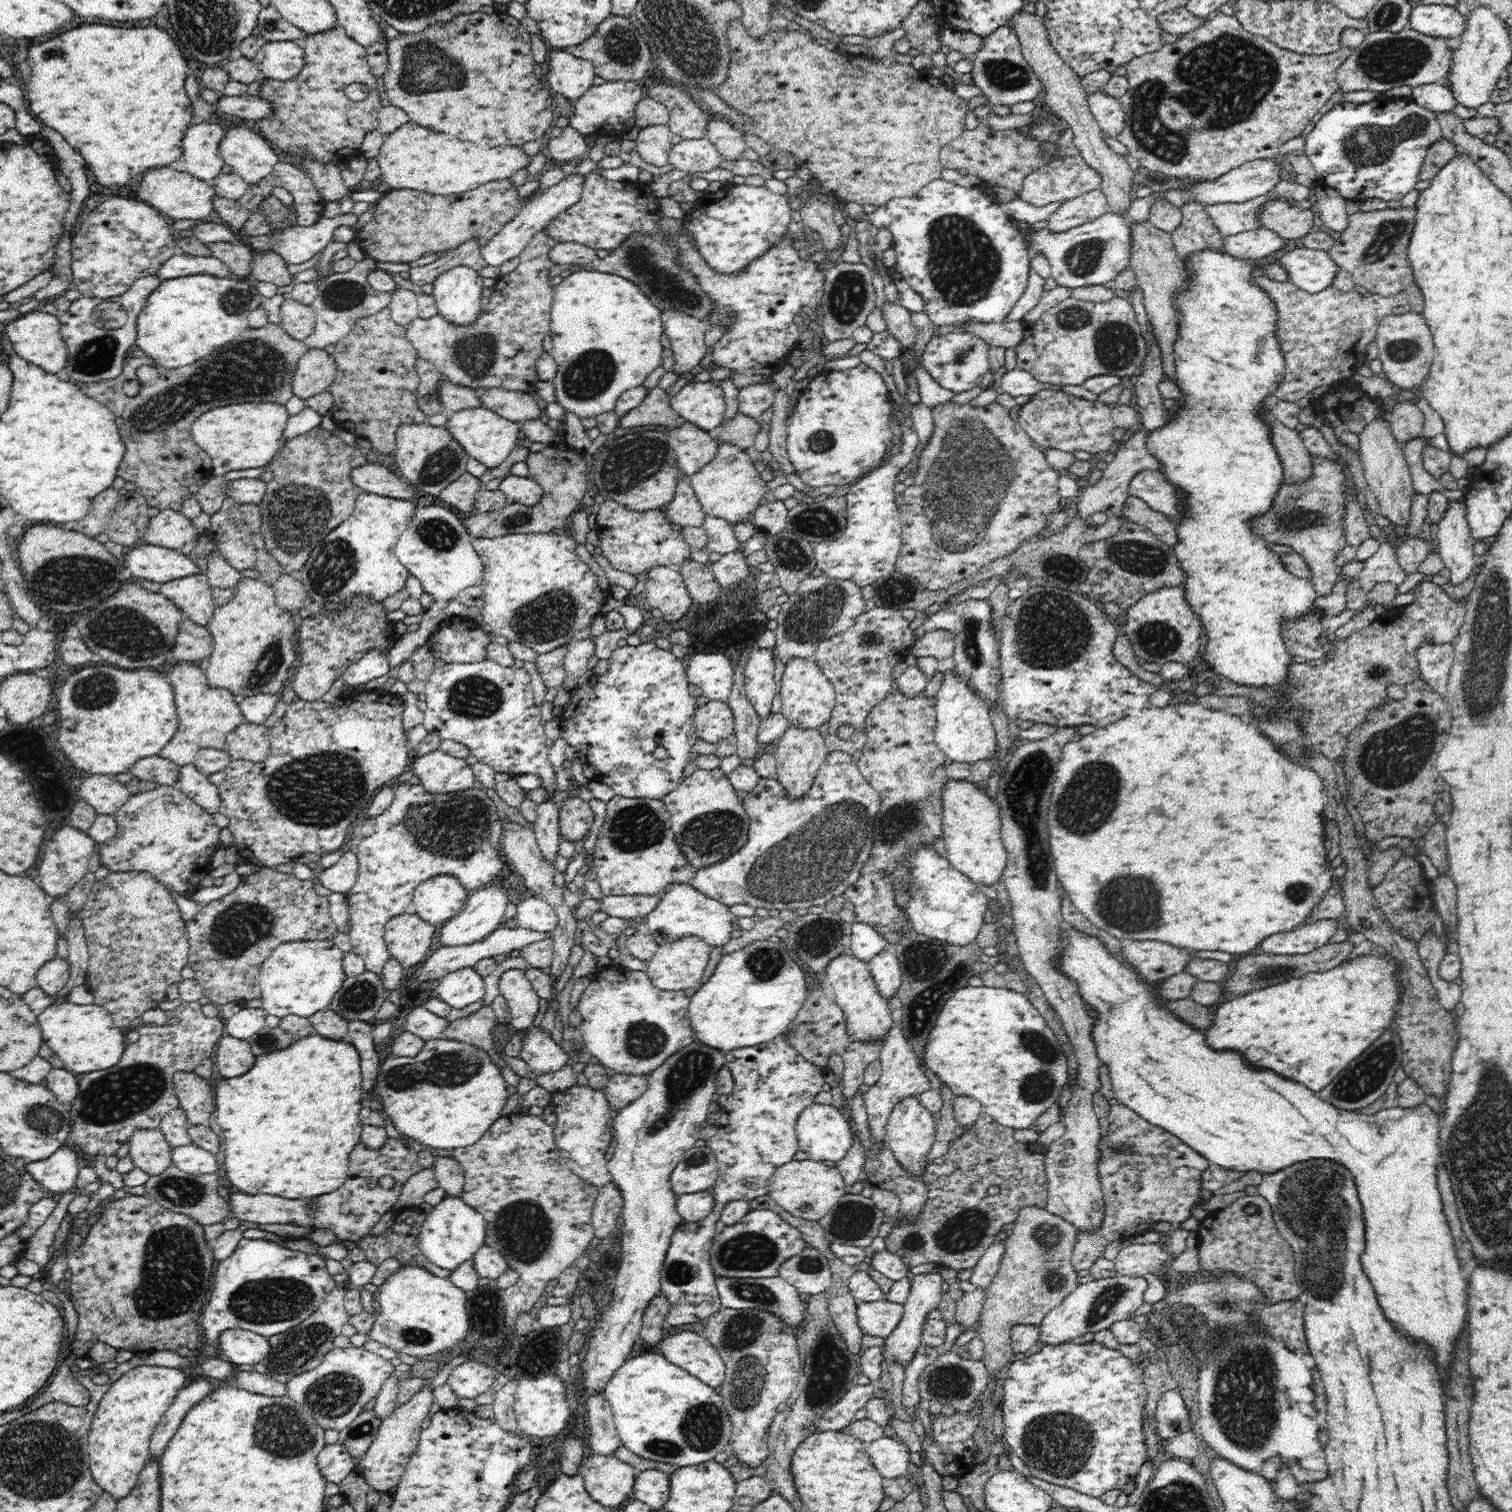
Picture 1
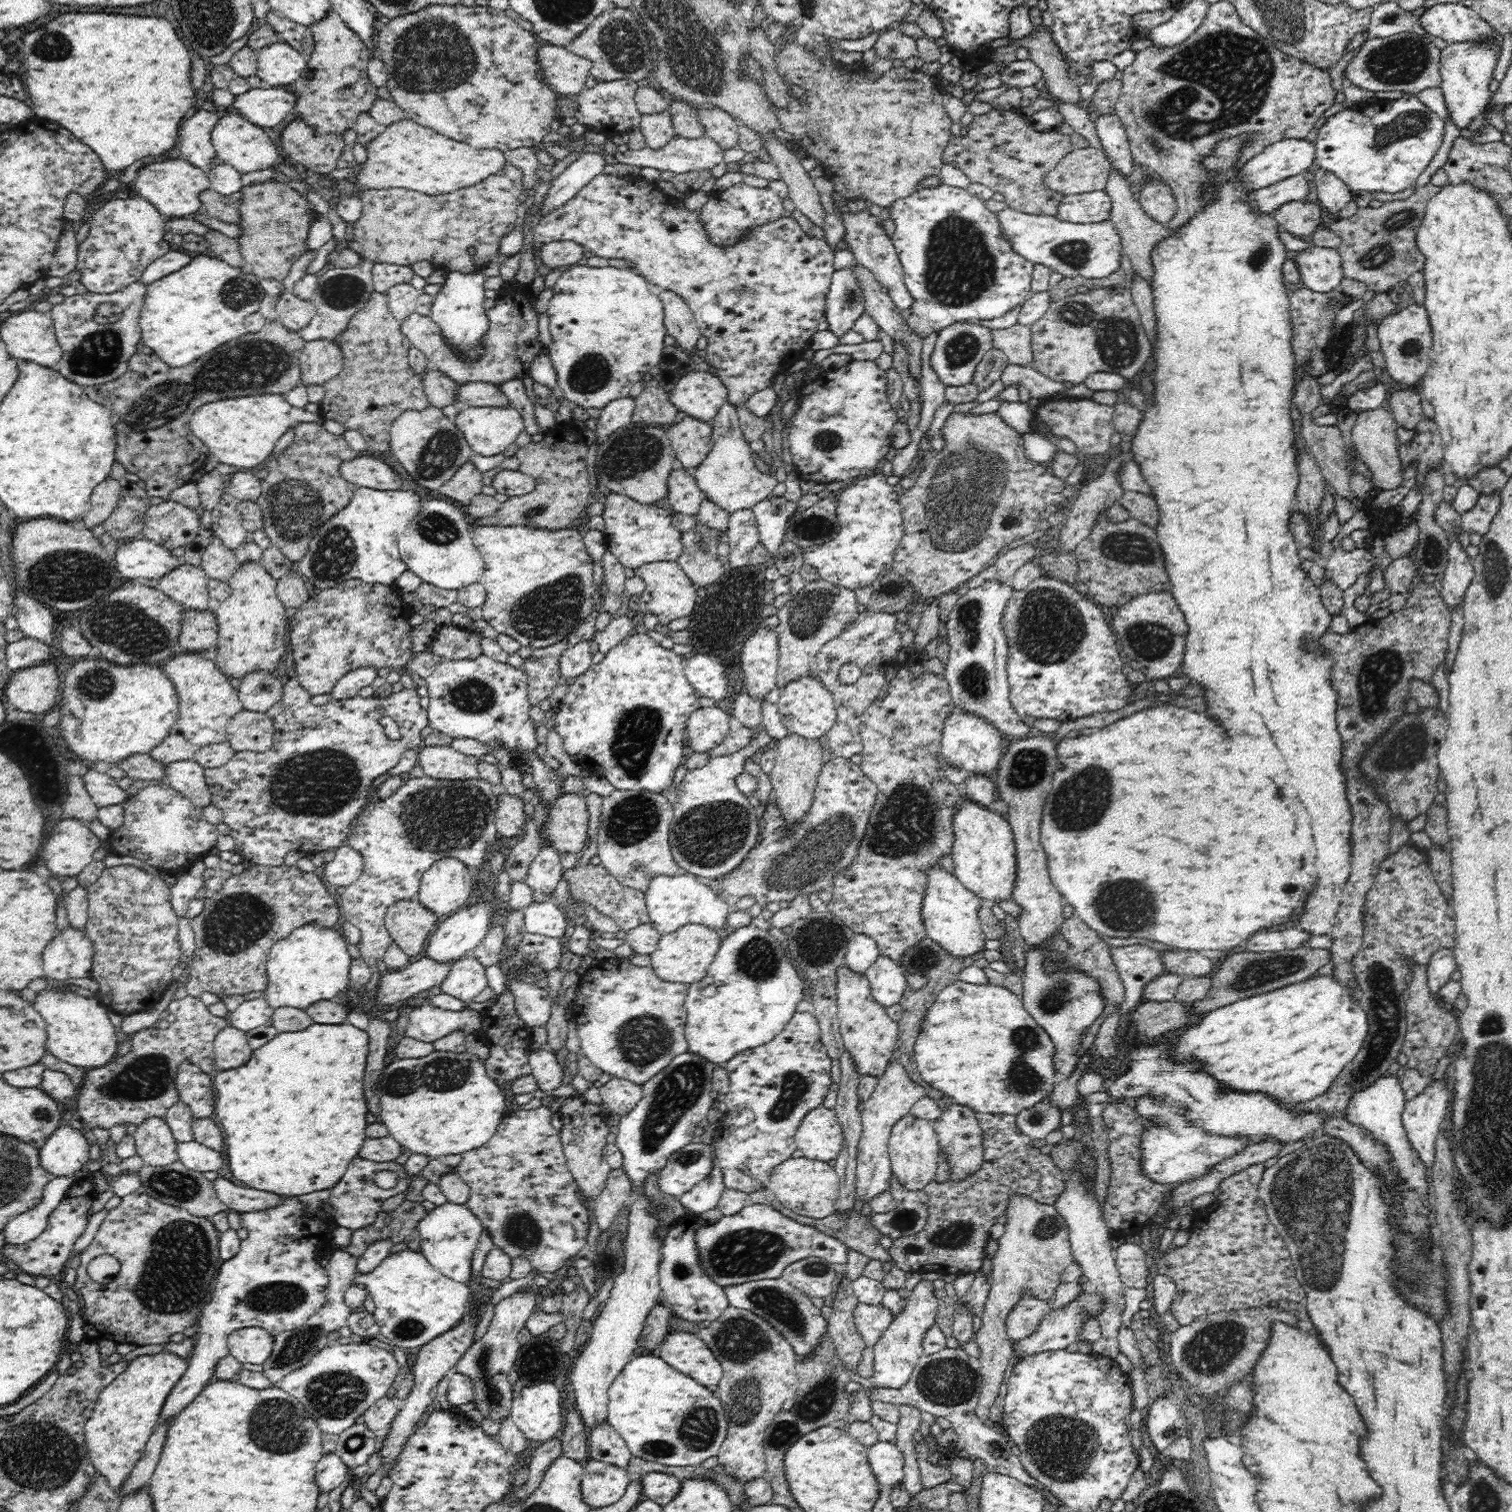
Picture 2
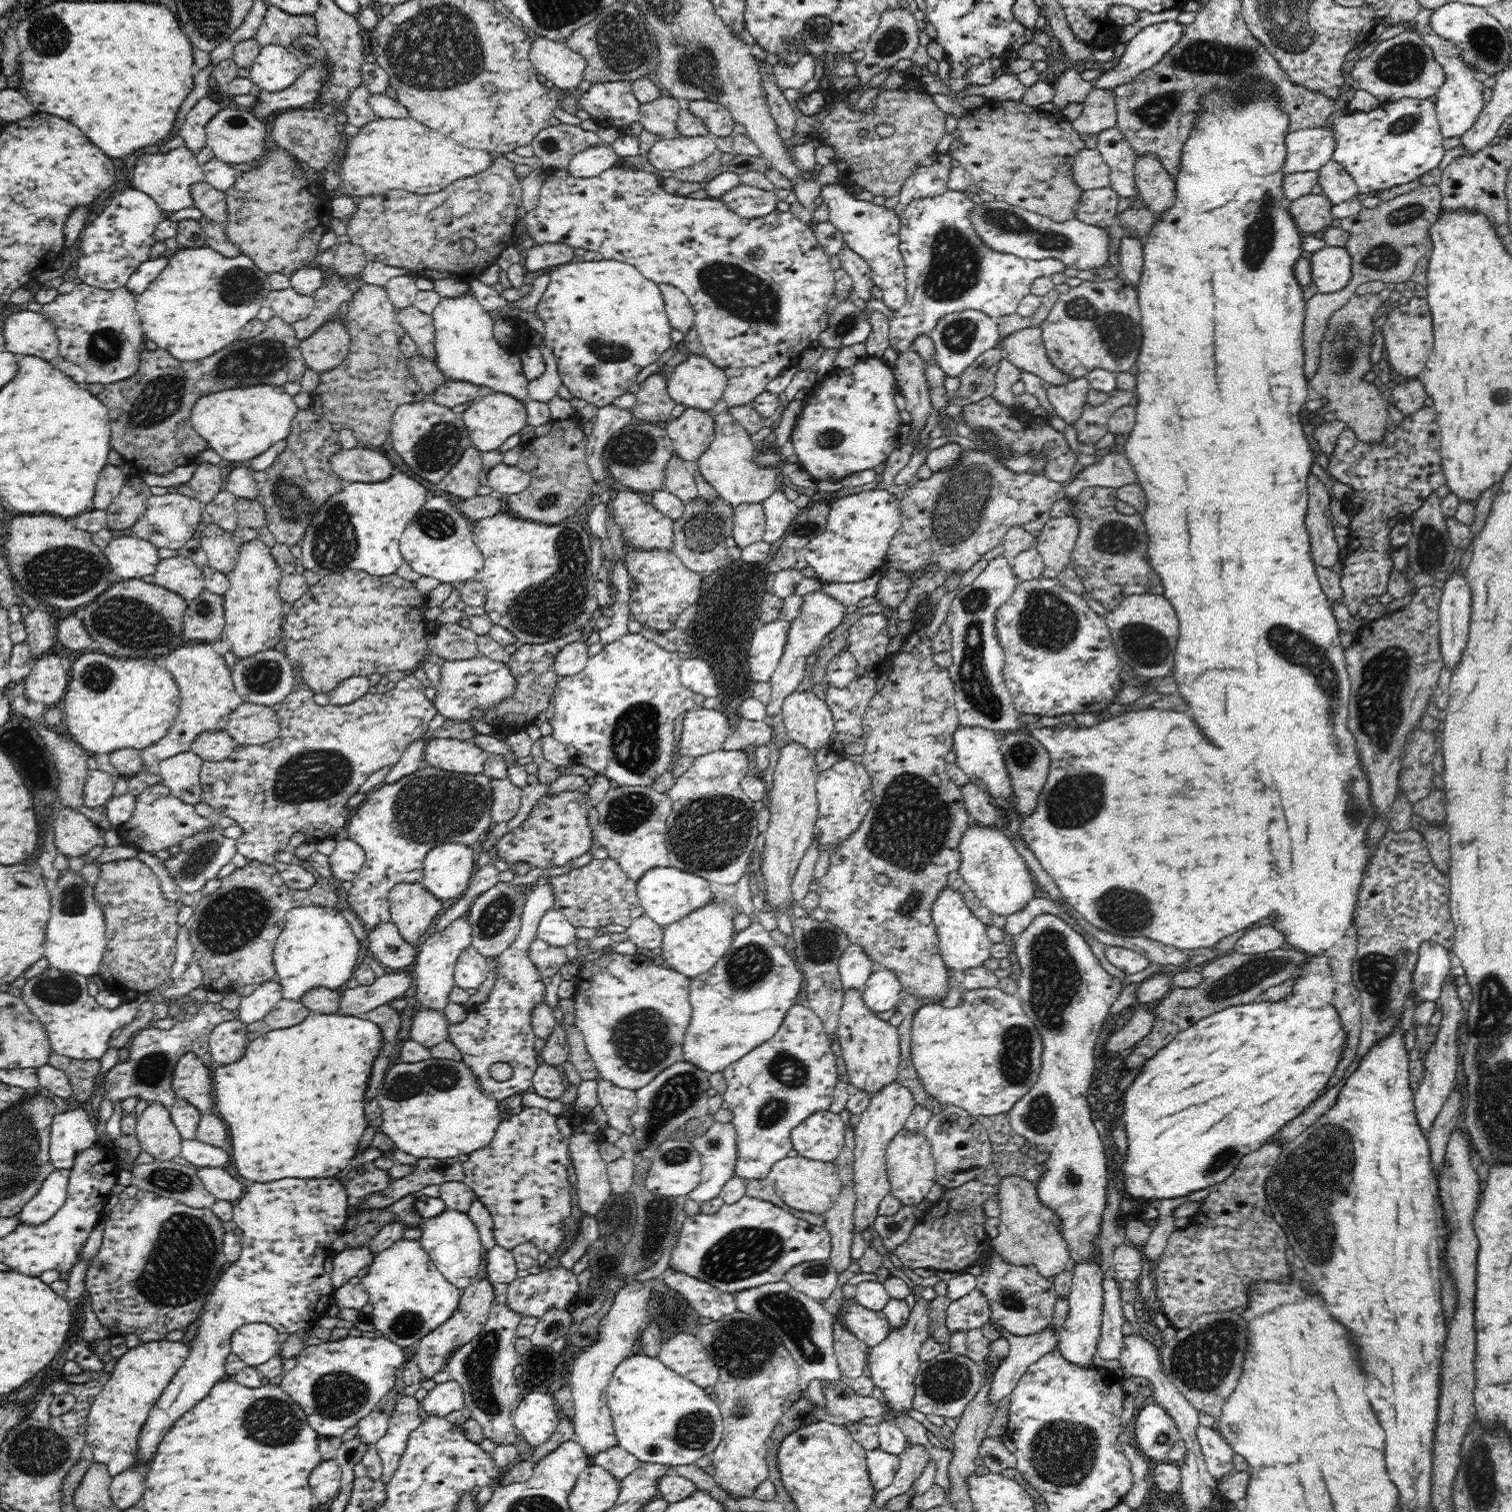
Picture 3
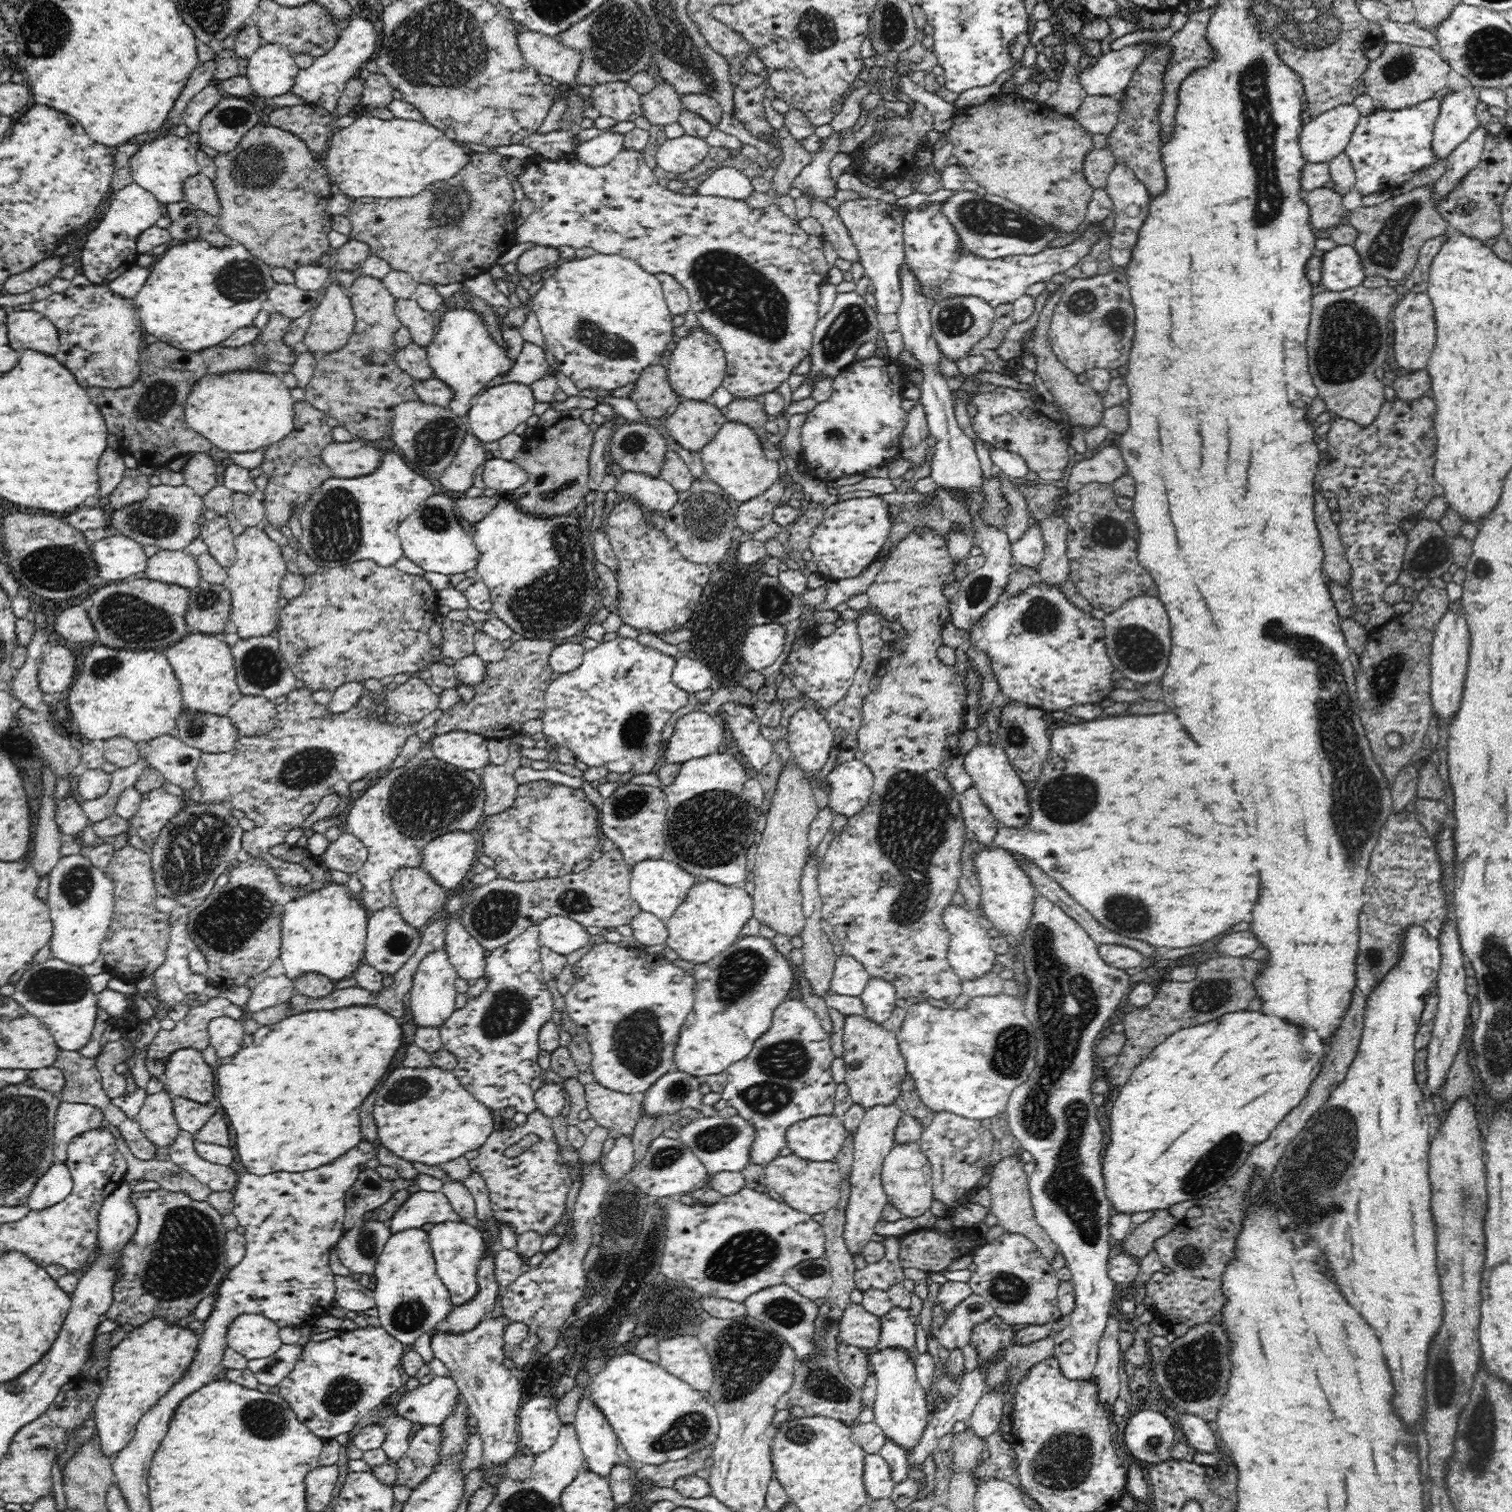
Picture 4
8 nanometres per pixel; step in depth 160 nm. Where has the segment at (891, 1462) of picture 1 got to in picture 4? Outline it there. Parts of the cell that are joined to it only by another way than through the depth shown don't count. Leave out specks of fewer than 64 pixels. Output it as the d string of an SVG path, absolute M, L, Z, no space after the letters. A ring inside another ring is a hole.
M879 1453L865 1454L864 1487L868 1496L875 1500L889 1498L895 1486L888 1462Z

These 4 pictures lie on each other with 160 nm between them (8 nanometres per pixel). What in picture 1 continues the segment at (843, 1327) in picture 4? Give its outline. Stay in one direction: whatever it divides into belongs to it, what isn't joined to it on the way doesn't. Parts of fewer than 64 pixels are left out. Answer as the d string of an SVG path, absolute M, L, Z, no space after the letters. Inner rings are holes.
M887 1298L874 1302L859 1302L857 1319L863 1334L886 1338L898 1326L904 1314L904 1305Z

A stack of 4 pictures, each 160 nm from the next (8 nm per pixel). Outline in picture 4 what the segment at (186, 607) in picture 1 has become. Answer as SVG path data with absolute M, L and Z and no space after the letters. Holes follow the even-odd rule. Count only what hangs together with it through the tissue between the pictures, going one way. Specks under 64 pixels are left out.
M163 549L152 556L145 570L146 578L166 584L177 584L189 591L199 585L200 576L197 561L191 554Z

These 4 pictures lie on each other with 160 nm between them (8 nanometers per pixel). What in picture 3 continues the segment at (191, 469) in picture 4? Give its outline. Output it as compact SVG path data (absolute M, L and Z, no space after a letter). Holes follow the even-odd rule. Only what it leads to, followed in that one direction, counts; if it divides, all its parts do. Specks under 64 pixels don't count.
M207 462L198 463L198 468L188 484L196 492L196 500L202 506L210 504L222 490L219 465Z

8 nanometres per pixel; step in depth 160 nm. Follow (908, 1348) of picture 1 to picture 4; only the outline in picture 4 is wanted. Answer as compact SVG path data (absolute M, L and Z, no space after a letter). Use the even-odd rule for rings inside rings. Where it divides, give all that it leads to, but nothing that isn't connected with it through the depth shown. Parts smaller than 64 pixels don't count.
M899 1346L869 1351L870 1372L877 1378L877 1394L873 1404L874 1422L887 1438L904 1447L906 1452L916 1447L933 1413L926 1391L918 1380L915 1362L916 1359L911 1358L911 1354Z

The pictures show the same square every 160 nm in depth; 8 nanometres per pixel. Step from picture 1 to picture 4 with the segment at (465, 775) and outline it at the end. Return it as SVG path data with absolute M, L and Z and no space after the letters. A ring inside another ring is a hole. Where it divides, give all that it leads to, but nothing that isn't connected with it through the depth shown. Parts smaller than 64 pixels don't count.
M447 732L433 737L431 750L442 762L480 772L490 764L488 741L487 737L472 732Z

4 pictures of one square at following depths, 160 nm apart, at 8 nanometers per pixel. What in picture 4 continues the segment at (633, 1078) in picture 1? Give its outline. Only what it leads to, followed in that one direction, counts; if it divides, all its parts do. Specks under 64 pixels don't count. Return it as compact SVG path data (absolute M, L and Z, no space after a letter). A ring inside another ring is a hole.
M598 1081L585 1084L584 1090L586 1107L597 1126L631 1138L642 1115L641 1103L632 1095L610 1090Z

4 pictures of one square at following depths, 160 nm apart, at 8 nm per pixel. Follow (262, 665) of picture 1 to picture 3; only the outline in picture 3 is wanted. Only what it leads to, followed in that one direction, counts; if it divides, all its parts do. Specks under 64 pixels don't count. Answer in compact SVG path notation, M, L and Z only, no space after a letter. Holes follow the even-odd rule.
M258 539L239 546L237 566L227 575L230 581L230 588L223 594L225 620L223 634L232 645L230 652L234 654L236 660L247 659L254 656L257 652L273 649L283 639L283 600L278 592L278 584L282 576L280 568L271 556L270 547L264 545Z

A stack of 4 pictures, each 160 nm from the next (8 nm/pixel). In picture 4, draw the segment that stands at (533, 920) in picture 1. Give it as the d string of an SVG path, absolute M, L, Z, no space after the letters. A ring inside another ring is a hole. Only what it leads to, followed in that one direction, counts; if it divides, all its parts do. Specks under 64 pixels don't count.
M554 915L539 923L539 944L560 954L570 954L587 945L585 927L567 916Z

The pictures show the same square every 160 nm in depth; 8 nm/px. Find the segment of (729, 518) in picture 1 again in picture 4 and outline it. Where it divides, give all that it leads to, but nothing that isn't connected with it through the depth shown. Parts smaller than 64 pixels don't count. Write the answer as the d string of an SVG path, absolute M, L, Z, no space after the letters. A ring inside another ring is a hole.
M726 420L715 437L699 451L708 479L718 484L740 504L748 503L752 498L762 496L779 479L778 462L760 464L762 444L754 429L747 424Z

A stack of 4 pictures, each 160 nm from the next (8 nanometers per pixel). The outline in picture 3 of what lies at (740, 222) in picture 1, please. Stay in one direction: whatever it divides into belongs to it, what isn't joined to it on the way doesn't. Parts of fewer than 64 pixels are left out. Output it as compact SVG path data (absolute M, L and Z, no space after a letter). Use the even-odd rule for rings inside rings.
M740 182L720 196L724 207L745 219L762 218L776 210L778 197L776 191L764 190Z

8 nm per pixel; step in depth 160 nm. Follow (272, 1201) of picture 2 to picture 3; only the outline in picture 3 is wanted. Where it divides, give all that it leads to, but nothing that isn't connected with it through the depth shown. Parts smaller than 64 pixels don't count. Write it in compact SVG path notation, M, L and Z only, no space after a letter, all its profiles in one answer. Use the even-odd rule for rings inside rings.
M222 1167L216 1168L202 1168L197 1171L200 1180L204 1186L211 1192L217 1200L224 1200L226 1202L236 1203L244 1195L247 1189L236 1181L226 1170Z

